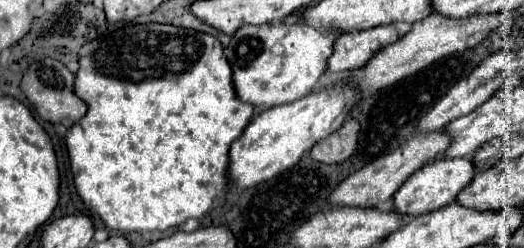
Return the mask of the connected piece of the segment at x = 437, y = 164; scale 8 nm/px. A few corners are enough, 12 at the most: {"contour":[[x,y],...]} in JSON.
{"contour":[[437,159],[393,195],[417,217],[455,201],[475,175],[469,159]]}

